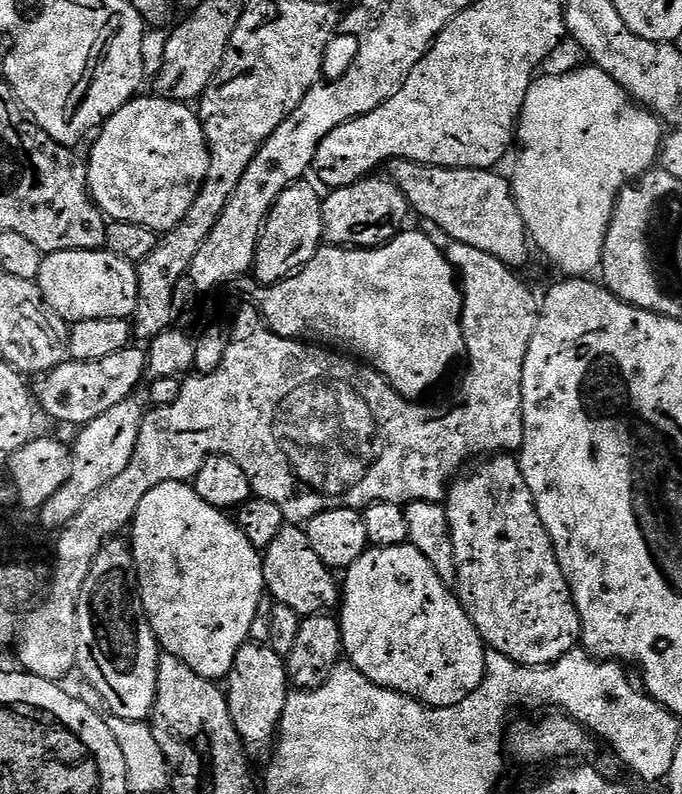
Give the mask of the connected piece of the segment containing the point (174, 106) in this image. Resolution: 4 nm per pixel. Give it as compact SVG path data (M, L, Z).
M151 94L152 96L137 95L126 106L119 108L113 116L99 129L98 135L95 137L96 145L92 148L92 157L87 157L88 165L88 191L92 193L93 200L100 207L100 211L104 213L109 221L121 220L122 222L130 222L138 226L146 226L150 230L154 230L157 234L163 234L170 231L174 226L178 226L178 222L182 222L182 218L186 218L186 214L190 210L190 206L200 193L200 188L204 185L204 180L208 177L208 167L210 166L210 154L208 152L208 143L204 137L204 125L197 113L192 112L187 103L178 100L166 100L159 94Z

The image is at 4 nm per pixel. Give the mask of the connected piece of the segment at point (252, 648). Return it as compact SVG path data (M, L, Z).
M246 642L238 650L236 661L232 671L226 677L226 695L230 714L234 718L234 726L240 732L240 739L243 740L248 755L253 761L260 760L273 751L277 735L280 731L282 714L286 710L286 702L290 695L290 681L288 679L288 666L285 657L279 656L267 643L252 644Z

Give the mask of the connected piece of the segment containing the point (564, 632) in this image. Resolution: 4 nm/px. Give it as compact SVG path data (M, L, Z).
M497 454L477 464L480 465L469 476L467 474L461 475L453 483L446 497L448 521L454 542L455 587L458 589L458 599L460 605L466 610L466 614L472 619L472 625L478 630L481 640L491 651L506 654L506 658L510 658L516 664L525 664L527 668L545 668L548 664L561 660L564 655L573 651L581 643L580 615L576 609L570 586L562 574L562 566L558 566L558 558L550 534L546 534L546 526L542 526L542 518L538 518L538 510L534 498L530 494L530 486L526 486L526 478L522 478L519 459L512 454Z

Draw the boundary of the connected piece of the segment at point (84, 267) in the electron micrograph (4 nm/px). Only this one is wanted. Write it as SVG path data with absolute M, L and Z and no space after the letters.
M66 250L49 252L38 270L36 283L42 290L42 298L69 325L86 322L90 318L135 317L138 306L137 265L118 258L107 250Z

